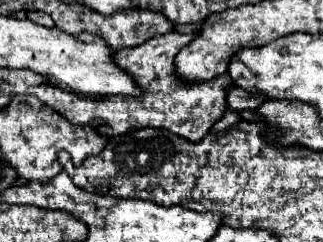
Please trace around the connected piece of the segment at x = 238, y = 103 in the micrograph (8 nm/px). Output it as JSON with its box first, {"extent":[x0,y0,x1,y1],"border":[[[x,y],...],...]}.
{"extent":[227,86,267,112],"border":[[[231,86],[229,92],[227,92],[227,106],[229,106],[231,110],[237,110],[237,112],[247,110],[247,108],[255,110],[255,108],[259,108],[265,100],[267,100],[265,96],[261,96],[261,98],[259,98],[259,96],[251,96],[249,92],[245,92],[245,90],[239,88],[239,86]]]}

